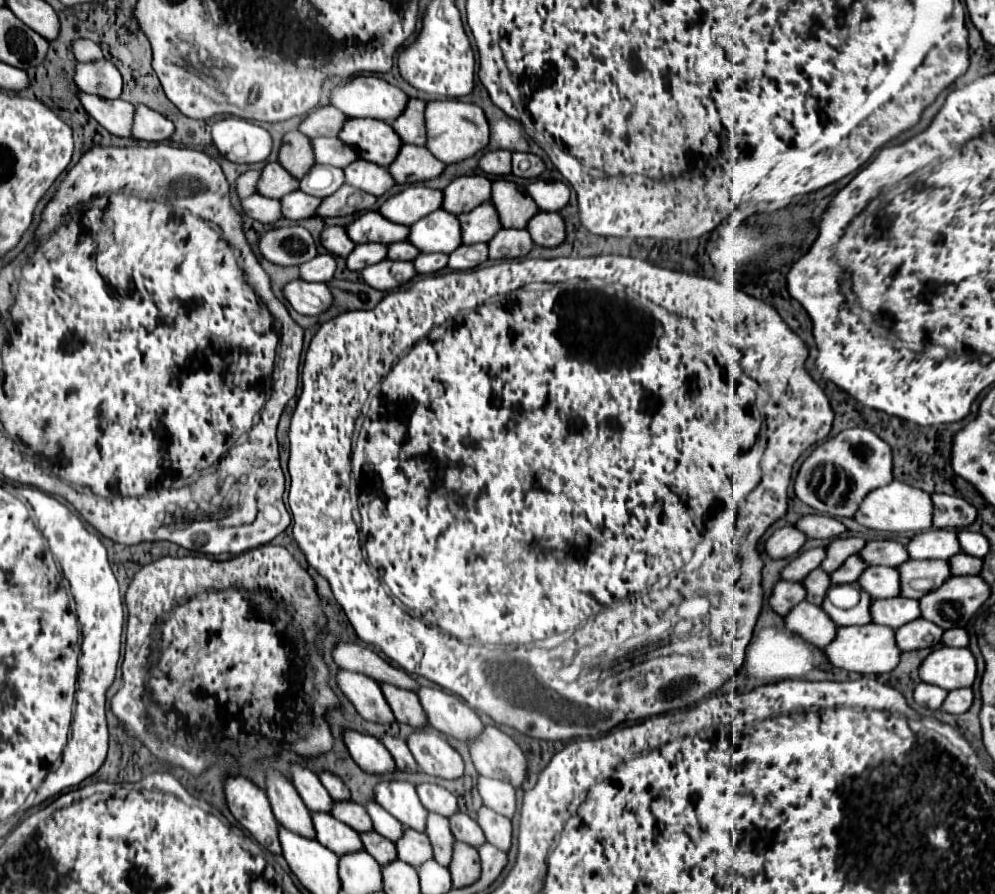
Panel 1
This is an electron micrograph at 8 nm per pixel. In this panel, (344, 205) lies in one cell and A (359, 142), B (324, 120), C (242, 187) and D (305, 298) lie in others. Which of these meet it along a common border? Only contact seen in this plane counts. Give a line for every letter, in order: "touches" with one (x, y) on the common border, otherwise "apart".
A: apart
B: apart
C: apart
D: apart

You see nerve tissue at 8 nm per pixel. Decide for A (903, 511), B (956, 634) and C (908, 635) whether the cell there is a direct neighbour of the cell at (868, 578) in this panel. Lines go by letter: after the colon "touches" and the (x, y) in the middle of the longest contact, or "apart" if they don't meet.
A: apart
B: apart
C: apart

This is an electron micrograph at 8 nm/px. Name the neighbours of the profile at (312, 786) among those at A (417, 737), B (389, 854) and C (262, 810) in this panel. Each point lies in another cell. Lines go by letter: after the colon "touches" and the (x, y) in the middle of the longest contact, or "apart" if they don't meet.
A: apart
B: apart
C: apart

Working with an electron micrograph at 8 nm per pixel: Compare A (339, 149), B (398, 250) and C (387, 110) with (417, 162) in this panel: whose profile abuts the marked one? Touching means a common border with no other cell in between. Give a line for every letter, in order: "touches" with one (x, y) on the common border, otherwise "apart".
A: apart
B: apart
C: apart

